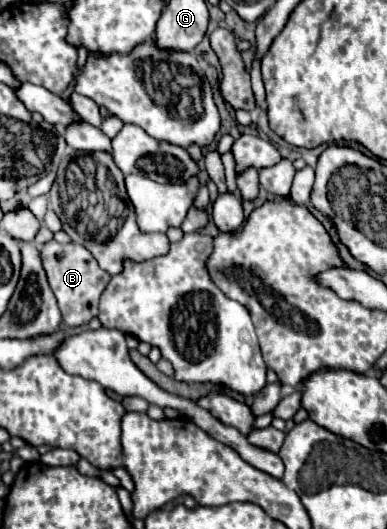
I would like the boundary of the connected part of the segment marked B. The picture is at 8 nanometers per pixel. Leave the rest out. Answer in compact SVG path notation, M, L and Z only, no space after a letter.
M56 240L44 244L40 248L44 270L48 274L48 282L52 292L56 294L62 320L68 326L82 326L88 324L94 316L98 316L98 300L104 292L104 286L110 282L110 274L106 270L100 270L96 258L84 246L70 242L70 244L58 244Z

